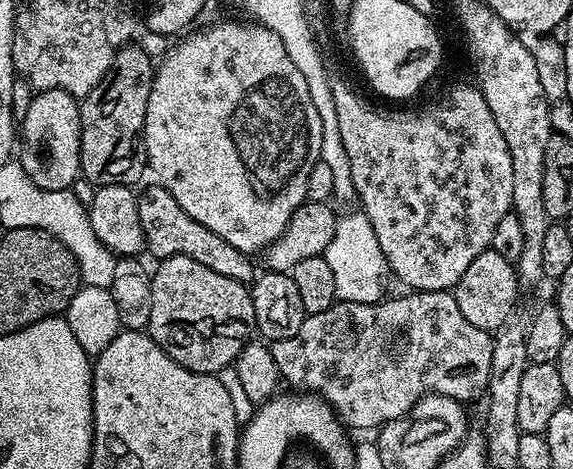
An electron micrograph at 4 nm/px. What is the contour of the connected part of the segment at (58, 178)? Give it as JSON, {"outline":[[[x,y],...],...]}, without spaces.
{"outline":[[[46,89],[35,92],[30,101],[30,109],[26,109],[26,117],[18,127],[18,135],[24,139],[24,148],[19,148],[18,162],[24,166],[30,181],[42,189],[51,191],[67,191],[73,186],[80,174],[80,103],[77,96],[66,93],[62,89]]]}

